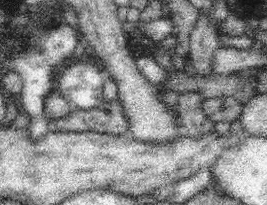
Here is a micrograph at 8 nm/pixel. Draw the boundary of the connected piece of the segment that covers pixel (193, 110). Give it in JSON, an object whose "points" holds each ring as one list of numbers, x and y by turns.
{"points":[[193,90,187,93,180,93,177,99,178,109,180,110,179,121,184,134,197,138,201,134,207,134,207,132,214,130,214,124,203,113,202,104,205,98,201,96,200,92]]}

